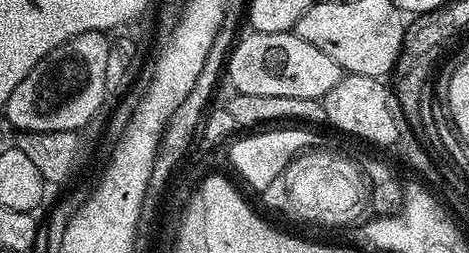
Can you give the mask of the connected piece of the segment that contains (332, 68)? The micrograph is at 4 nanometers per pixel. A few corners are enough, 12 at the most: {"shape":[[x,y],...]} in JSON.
{"shape":[[296,32],[232,47],[238,94],[321,100],[338,62]]}

